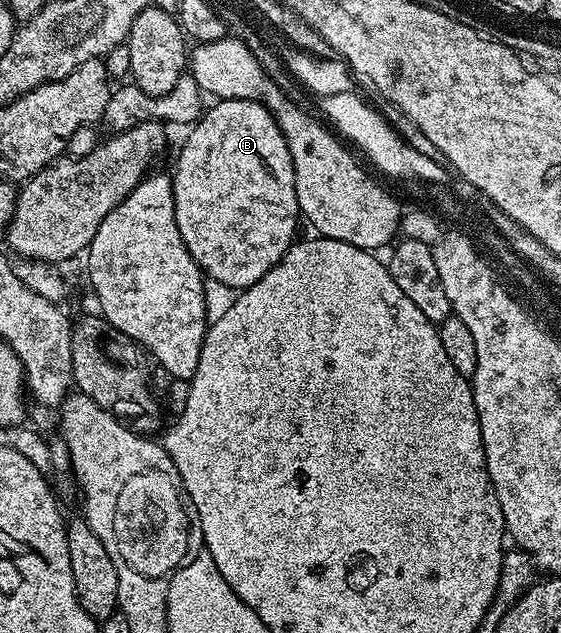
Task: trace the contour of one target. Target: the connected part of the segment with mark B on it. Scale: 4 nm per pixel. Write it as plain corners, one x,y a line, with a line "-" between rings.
223,99
212,104
214,107
204,112
196,123
192,124
189,136
177,155
177,168
171,171
173,180
173,196
175,197
175,225
179,225
179,237
183,237
183,245
191,253
191,257
210,280
222,283
225,287
244,289
255,285
255,281
262,279
279,260
285,256
287,249
292,247
297,235
297,194
295,193
295,173
293,172
293,158
287,149
287,141
275,121
275,117
262,103
254,99

